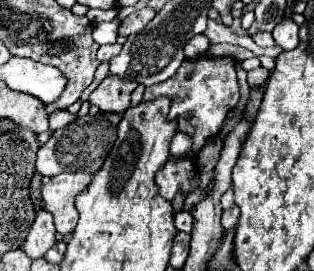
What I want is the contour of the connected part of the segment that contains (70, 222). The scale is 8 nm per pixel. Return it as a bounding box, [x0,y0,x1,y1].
[41,172,91,236]

